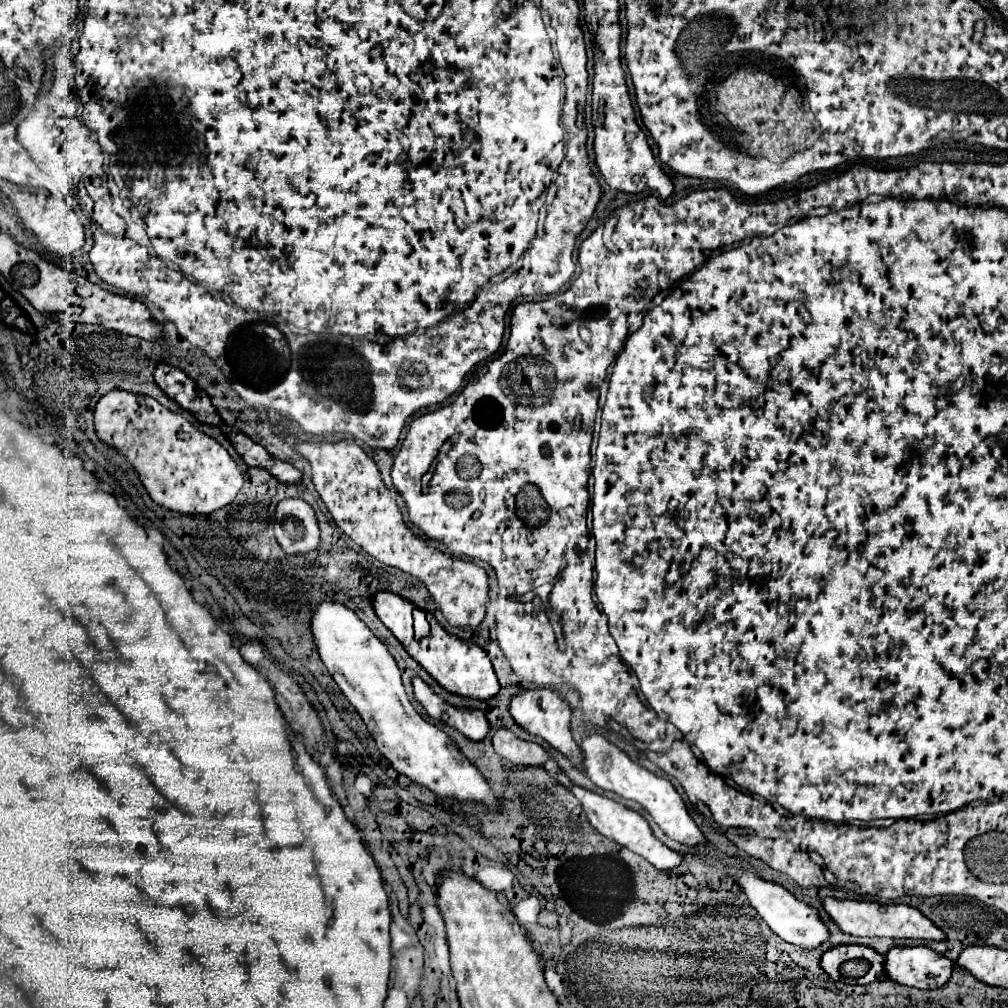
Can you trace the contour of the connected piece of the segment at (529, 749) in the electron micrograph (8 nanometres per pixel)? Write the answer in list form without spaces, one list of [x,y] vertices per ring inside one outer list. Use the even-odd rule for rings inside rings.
[[[500,727],[492,737],[494,751],[516,767],[544,767],[548,753],[538,743],[520,741],[512,731]]]

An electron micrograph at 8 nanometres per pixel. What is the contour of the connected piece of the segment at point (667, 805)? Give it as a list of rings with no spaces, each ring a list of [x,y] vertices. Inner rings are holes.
[[[590,735],[580,743],[580,749],[584,753],[584,765],[586,765],[586,775],[602,789],[606,791],[614,791],[624,799],[636,801],[640,803],[650,815],[652,819],[658,823],[658,827],[674,841],[686,845],[686,847],[696,847],[696,845],[704,845],[706,837],[702,835],[702,831],[698,829],[698,825],[692,821],[692,817],[686,811],[686,805],[682,801],[682,797],[676,793],[676,789],[672,787],[672,783],[668,779],[656,777],[654,773],[646,771],[644,767],[640,767],[638,763],[634,763],[624,751],[620,751],[616,745],[612,745],[610,741],[606,741],[602,735]],[[610,757],[610,771],[604,771],[602,761]]]

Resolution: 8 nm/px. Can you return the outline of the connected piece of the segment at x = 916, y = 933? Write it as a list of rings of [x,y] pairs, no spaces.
[[[826,897],[824,909],[836,921],[836,925],[848,933],[858,937],[890,937],[890,939],[932,939],[944,941],[944,931],[938,929],[928,917],[924,917],[918,909],[908,905],[880,905],[872,901],[840,901]]]

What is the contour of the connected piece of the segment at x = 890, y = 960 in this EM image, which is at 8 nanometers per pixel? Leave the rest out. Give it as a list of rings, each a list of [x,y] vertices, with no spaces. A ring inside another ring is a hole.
[[[894,947],[886,955],[888,977],[916,989],[938,989],[948,983],[954,963],[930,947]]]

